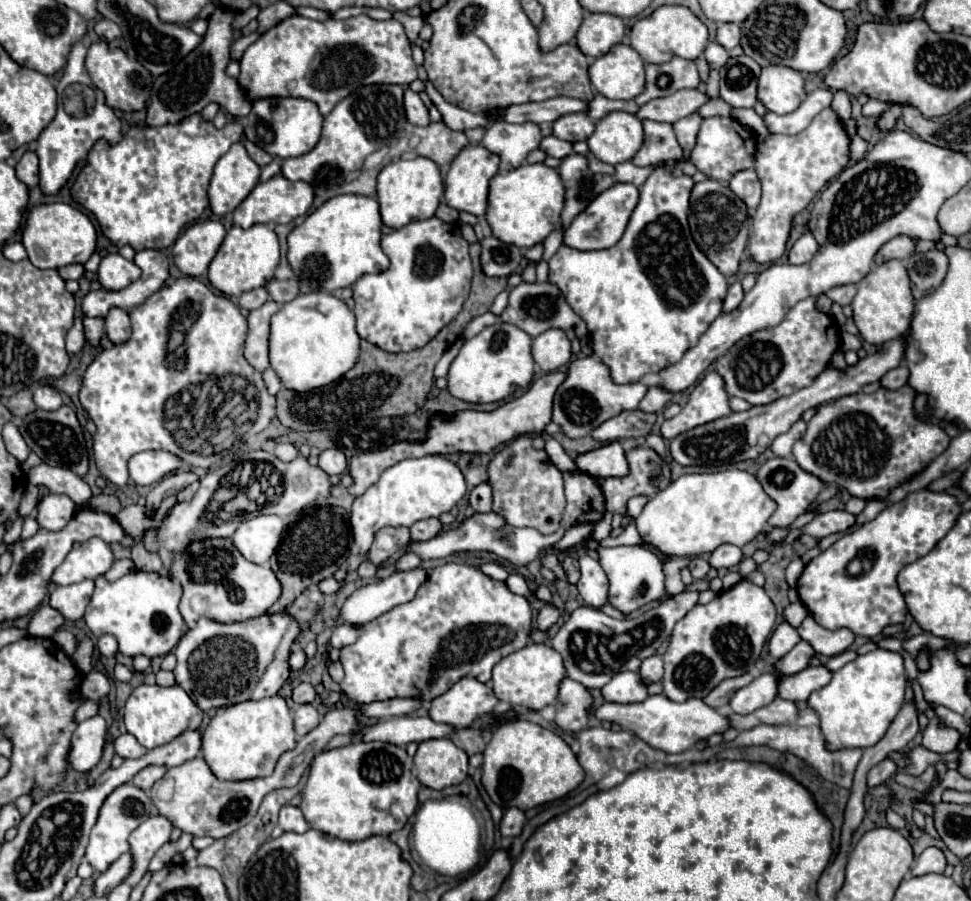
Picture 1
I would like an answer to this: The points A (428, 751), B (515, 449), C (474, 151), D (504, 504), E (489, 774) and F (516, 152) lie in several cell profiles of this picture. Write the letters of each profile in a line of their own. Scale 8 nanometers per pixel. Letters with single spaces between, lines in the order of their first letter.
A
B D
C
E
F

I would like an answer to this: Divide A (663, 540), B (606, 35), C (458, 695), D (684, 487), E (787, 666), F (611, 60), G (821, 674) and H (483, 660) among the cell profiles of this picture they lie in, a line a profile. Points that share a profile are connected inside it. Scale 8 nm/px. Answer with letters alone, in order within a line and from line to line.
A D
B
C
E
F
G
H

